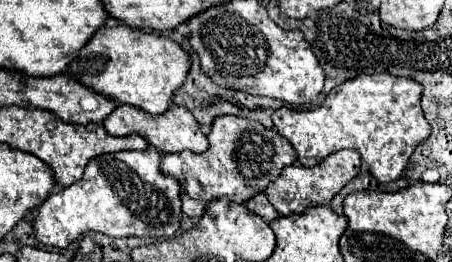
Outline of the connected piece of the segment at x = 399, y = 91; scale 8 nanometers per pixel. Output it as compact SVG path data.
M364 74L354 80L346 80L344 84L338 84L332 88L326 96L326 102L316 110L292 110L292 108L278 108L278 112L272 114L272 122L280 136L284 136L296 150L298 162L302 166L308 166L308 158L326 158L332 152L350 148L360 152L362 160L368 164L370 174L378 182L392 182L398 180L400 174L406 168L406 162L416 148L418 142L426 140L430 136L430 124L424 118L422 106L420 106L422 86L412 78L396 78L390 74Z

